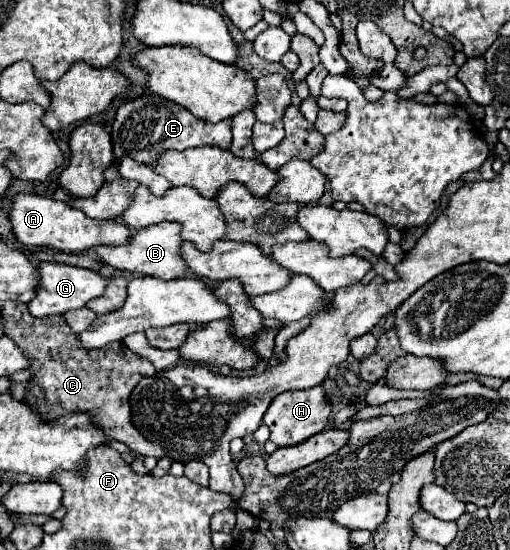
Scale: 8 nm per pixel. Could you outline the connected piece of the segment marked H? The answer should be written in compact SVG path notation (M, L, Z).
M319 385L319 387L311 387L307 391L287 391L287 393L277 395L265 413L263 423L271 429L269 439L277 447L291 447L291 445L297 445L297 443L309 439L311 435L325 431L329 427L329 419L331 419L331 403L329 403L323 387Z

